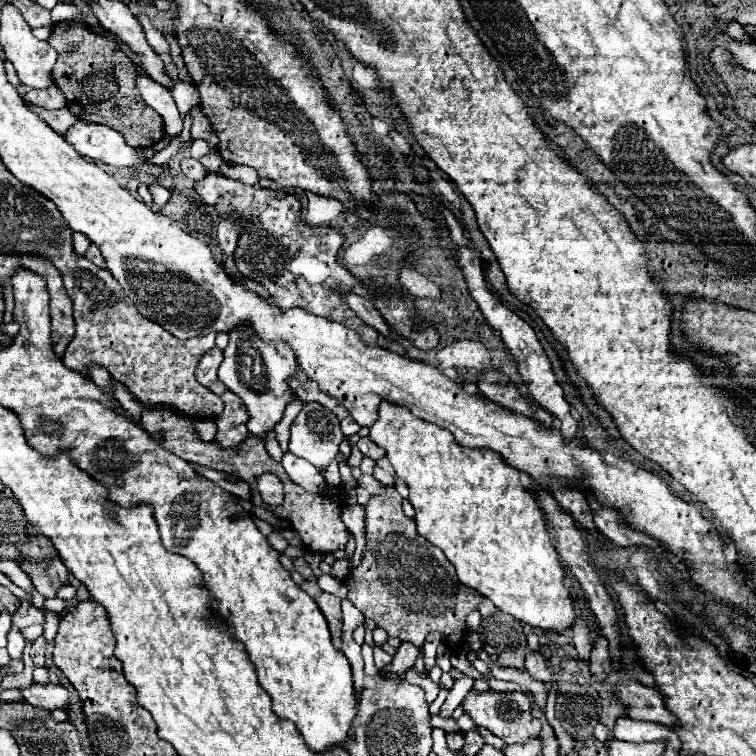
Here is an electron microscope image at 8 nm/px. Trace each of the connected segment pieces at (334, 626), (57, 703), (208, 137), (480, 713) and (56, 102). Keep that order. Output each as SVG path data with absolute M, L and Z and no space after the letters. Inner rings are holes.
M322 594L316 598L318 608L322 610L322 614L328 620L330 632L332 632L332 644L334 648L342 648L342 610L340 610L340 598L332 596L332 594Z
M32 684L30 688L22 690L24 700L40 710L48 710L54 712L56 708L68 710L70 708L70 698L68 698L68 690L64 686L56 686L56 684Z
M192 106L192 110L190 110L188 114L190 114L190 118L192 118L192 130L190 130L192 140L202 138L202 140L210 142L212 148L216 148L216 134L214 134L214 130L212 130L208 118L202 114L202 108L200 108L200 106Z
M470 692L464 702L464 712L472 716L476 726L482 726L486 730L490 730L494 736L502 738L506 744L524 744L532 738L540 736L540 720L532 718L532 704L530 700L522 694L522 692L512 692L512 694L474 694Z
M20 84L18 94L24 98L24 102L36 104L36 106L42 106L42 108L48 108L48 110L56 110L68 105L64 94L58 88L34 90L34 88L28 88L28 86Z

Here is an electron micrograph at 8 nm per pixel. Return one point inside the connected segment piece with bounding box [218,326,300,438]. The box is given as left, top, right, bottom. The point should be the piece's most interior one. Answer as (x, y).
(259, 373)

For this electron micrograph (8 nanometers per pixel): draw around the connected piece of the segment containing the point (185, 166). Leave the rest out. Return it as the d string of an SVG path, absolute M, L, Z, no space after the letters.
M184 158L184 160L180 162L180 168L182 168L182 172L184 172L188 178L192 178L194 182L200 182L200 178L204 178L204 174L208 174L206 168L202 166L202 162L200 162L200 160L194 160L194 158Z

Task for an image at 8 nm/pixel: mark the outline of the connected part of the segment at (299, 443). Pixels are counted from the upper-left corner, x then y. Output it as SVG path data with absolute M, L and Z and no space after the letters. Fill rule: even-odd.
M306 402L300 414L294 418L290 426L290 446L288 450L310 464L314 464L320 472L328 468L328 464L338 456L338 444L344 440L344 434L340 430L340 422L332 410L318 402Z

